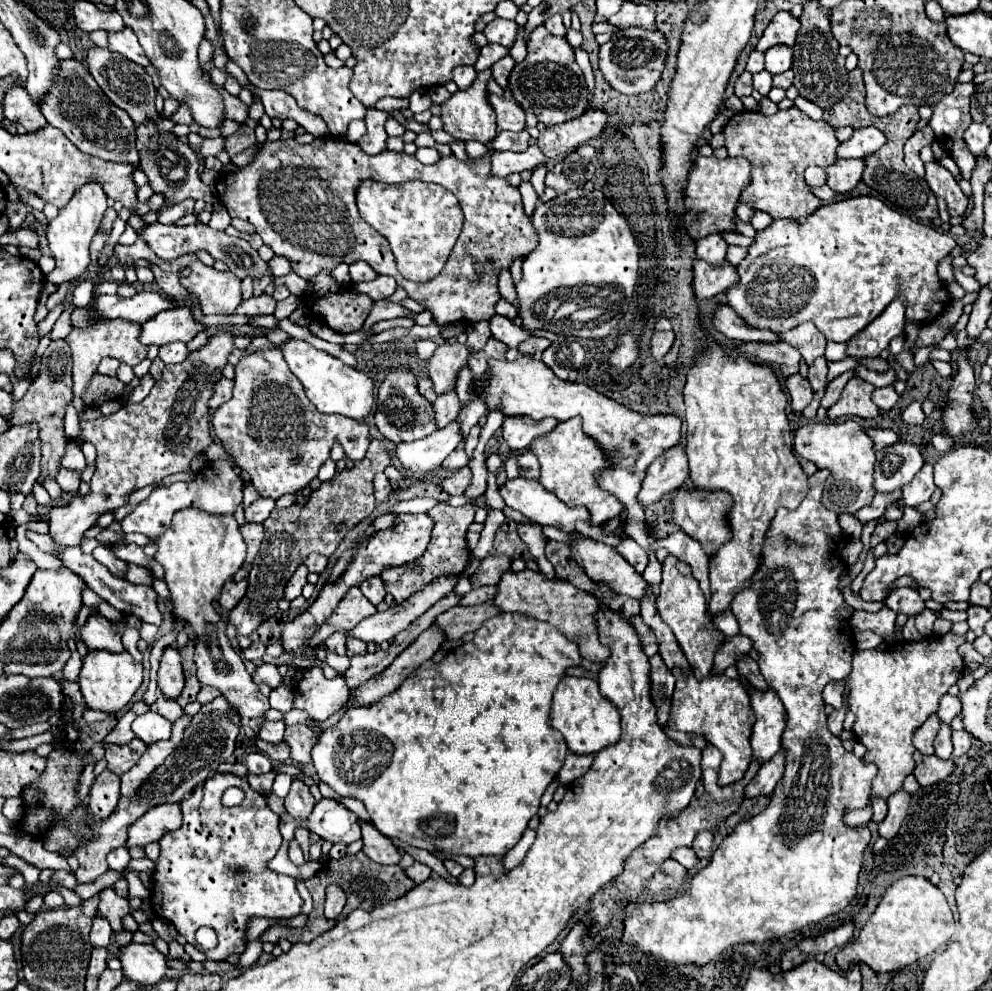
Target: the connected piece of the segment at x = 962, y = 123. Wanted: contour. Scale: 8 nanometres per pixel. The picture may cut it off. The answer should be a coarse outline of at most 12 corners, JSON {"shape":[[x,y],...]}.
{"shape":[[960,84],[932,106],[930,126],[970,180],[976,158],[964,144],[974,84]]}

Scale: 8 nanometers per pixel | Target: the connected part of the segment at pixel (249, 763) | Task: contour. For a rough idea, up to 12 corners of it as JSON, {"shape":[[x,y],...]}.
{"shape":[[262,752],[246,756],[246,768],[252,774],[266,774],[272,762]]}

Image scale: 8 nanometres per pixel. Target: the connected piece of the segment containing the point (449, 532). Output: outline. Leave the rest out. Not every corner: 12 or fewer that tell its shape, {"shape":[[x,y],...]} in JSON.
{"shape":[[474,506],[432,508],[422,558],[382,572],[400,604],[440,576],[460,576]]}

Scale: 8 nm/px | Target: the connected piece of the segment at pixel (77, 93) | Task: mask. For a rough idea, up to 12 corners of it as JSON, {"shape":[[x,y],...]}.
{"shape":[[62,60],[46,122],[84,154],[138,168],[136,124]]}

